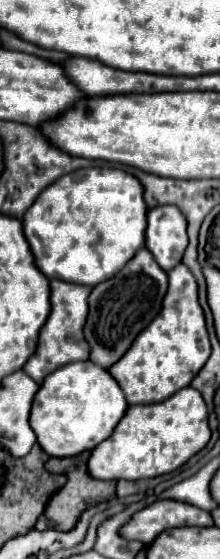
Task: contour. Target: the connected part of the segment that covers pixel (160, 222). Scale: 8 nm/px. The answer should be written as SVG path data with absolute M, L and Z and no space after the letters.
M175 205L153 207L147 213L147 249L161 269L171 271L183 259L187 247L187 219Z

